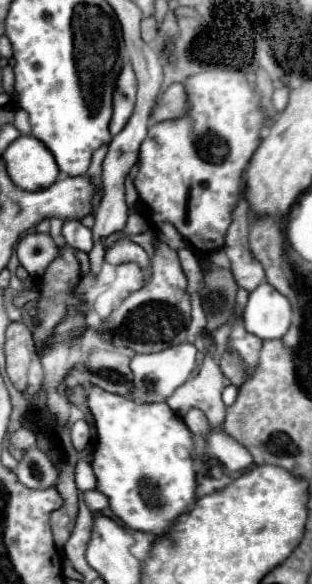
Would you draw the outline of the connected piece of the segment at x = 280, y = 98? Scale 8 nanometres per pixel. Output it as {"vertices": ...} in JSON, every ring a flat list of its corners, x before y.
{"vertices":[[282,86,282,88,276,88,276,90,274,90,272,104,274,104,274,108,276,108,278,112,282,112,282,110,286,108,286,104,288,104,288,92,290,92,288,86]]}

